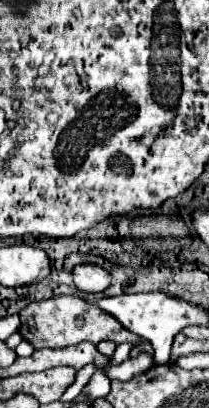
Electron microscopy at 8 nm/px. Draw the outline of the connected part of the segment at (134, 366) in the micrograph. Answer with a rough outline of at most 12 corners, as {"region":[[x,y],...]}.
{"region":[[139,353],[109,367],[109,379],[127,381],[151,367],[151,355]]}

